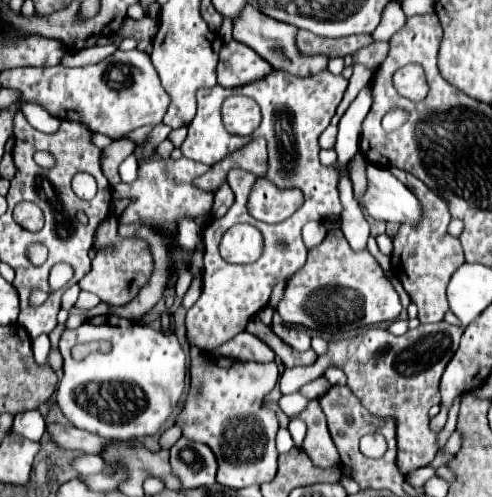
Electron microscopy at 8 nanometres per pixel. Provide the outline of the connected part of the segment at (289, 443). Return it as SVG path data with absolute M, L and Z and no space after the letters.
M280 429L278 435L276 435L276 449L278 449L278 453L288 453L292 447L294 447L294 441L292 441L288 429Z

